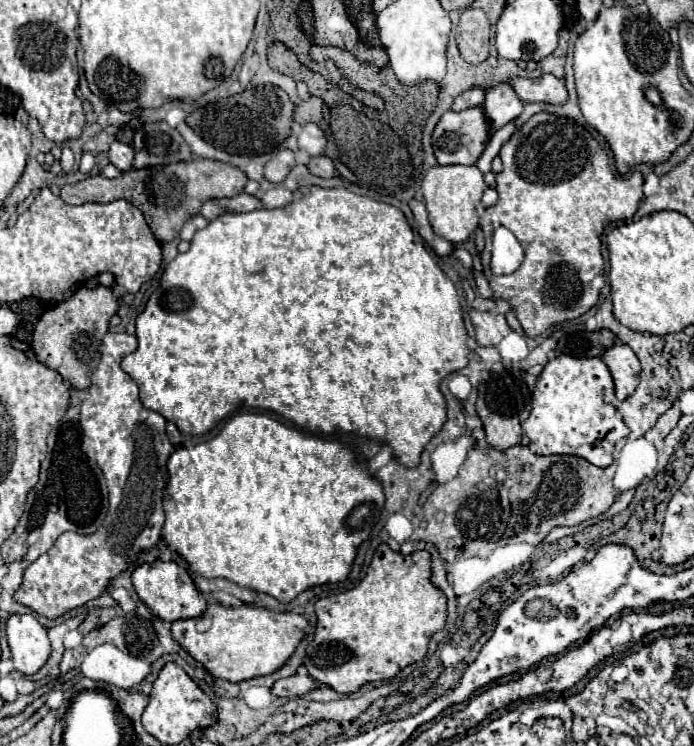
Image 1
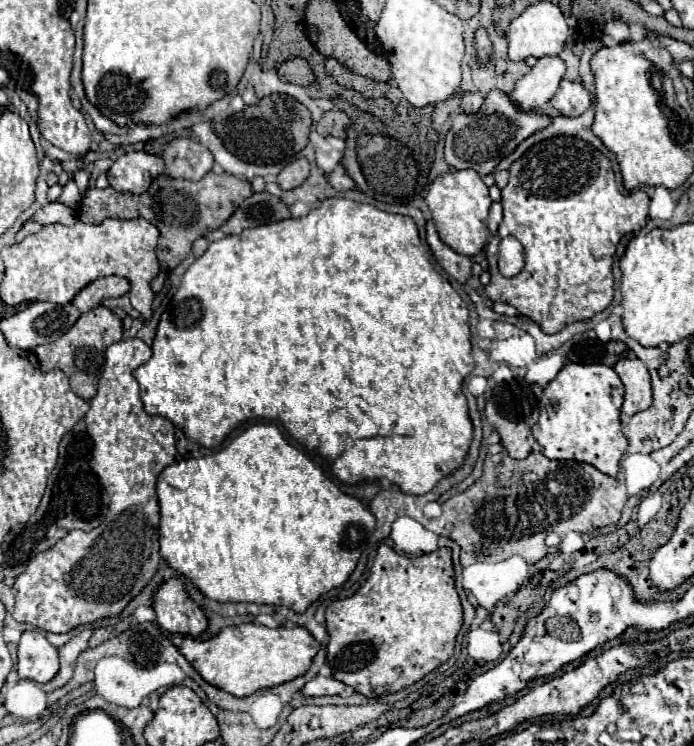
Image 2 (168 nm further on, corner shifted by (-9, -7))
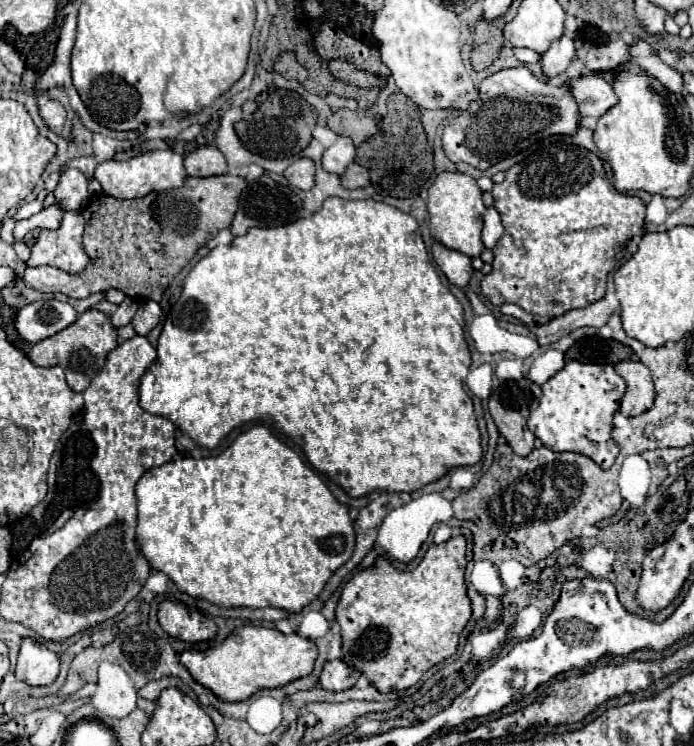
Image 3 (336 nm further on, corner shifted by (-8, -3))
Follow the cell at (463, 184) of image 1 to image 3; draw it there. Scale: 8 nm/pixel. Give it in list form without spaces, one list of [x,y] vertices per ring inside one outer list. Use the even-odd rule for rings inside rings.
[[[459,171],[439,173],[435,183],[429,187],[427,209],[431,215],[431,235],[435,237],[435,241],[469,257],[479,257],[483,253],[485,247],[481,243],[481,229],[487,209],[483,205],[483,191],[471,175]]]

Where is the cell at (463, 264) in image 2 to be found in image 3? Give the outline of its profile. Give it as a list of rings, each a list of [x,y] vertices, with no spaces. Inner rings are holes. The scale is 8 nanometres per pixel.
[[[437,241],[433,243],[431,253],[433,253],[435,263],[445,273],[445,277],[449,279],[451,285],[465,287],[469,283],[473,267],[471,267],[471,259],[467,255],[463,255],[459,251],[453,251],[453,249],[447,249],[445,245],[441,245]]]

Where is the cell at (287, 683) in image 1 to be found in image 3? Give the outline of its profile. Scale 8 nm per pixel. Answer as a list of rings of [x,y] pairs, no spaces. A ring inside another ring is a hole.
[[[337,659],[337,661],[329,661],[323,667],[323,673],[319,675],[319,687],[327,691],[343,691],[353,687],[359,677],[361,675],[355,669],[351,669],[349,665]]]

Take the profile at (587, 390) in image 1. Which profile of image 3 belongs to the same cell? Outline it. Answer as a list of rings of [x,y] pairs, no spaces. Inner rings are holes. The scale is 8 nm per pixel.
[[[567,361],[543,387],[539,407],[531,413],[527,425],[535,437],[551,451],[573,451],[593,459],[599,467],[609,469],[617,455],[619,445],[611,437],[613,415],[619,409],[625,393],[625,381],[615,373],[613,365]]]

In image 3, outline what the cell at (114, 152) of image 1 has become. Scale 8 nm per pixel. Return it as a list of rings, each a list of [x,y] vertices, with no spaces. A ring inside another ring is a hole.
[[[157,149],[157,151],[135,155],[127,161],[111,159],[111,161],[99,163],[93,177],[101,183],[103,193],[117,197],[117,199],[135,199],[135,197],[145,197],[151,191],[165,191],[171,187],[181,187],[187,173],[183,169],[183,157],[179,153],[171,149]]]

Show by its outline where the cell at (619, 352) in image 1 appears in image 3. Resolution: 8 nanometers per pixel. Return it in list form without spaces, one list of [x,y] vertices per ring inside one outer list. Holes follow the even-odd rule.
[[[621,361],[615,365],[615,371],[625,379],[627,391],[621,399],[621,413],[625,417],[639,415],[651,409],[655,393],[649,369],[641,361]]]

